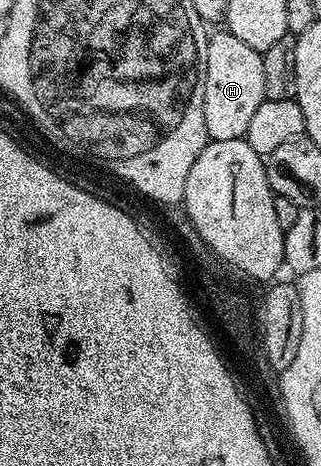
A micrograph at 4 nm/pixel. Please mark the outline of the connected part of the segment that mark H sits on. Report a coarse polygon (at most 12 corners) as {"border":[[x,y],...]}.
{"border":[[226,30],[205,54],[205,130],[242,140],[265,99],[263,53]]}

